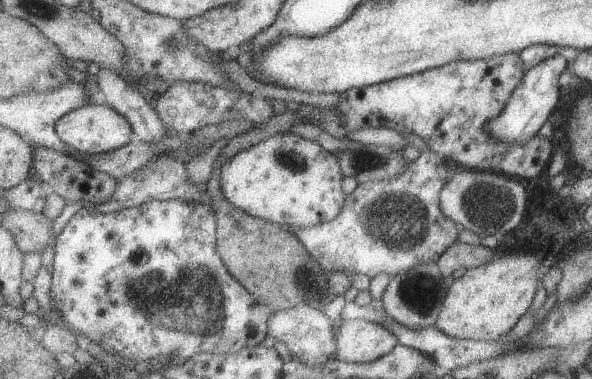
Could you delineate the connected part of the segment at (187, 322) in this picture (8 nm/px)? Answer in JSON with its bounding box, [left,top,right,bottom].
[50,201,274,360]

